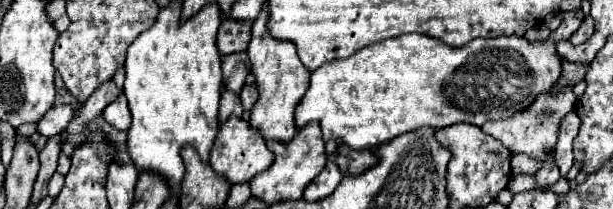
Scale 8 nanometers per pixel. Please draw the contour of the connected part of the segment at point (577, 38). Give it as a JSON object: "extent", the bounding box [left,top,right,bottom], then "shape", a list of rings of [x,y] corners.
{"extent":[569,17,593,45],"shape":[[[585,17],[585,19],[583,19],[583,23],[579,25],[579,29],[571,35],[571,39],[569,39],[569,41],[571,41],[573,45],[581,45],[581,43],[585,43],[591,35],[593,35],[593,21]]]}

